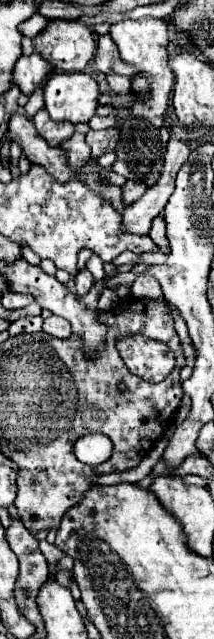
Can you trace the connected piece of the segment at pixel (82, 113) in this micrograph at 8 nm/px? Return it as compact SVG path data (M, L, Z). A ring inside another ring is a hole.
M56 73L44 85L44 103L54 121L88 123L98 97L98 83L88 73Z

